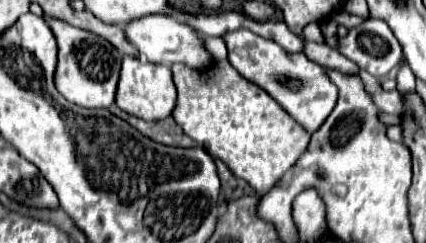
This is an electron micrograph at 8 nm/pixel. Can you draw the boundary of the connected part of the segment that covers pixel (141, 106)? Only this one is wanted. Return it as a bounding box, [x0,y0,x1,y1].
[116,57,176,121]

